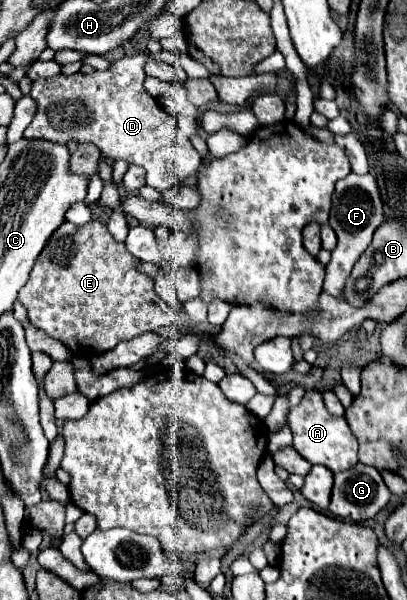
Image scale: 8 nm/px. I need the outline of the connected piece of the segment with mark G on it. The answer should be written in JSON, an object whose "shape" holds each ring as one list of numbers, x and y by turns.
{"shape":[[355,464,345,472,335,474,329,510,333,516,351,522,373,518,389,502,389,488,381,474,363,464]]}

